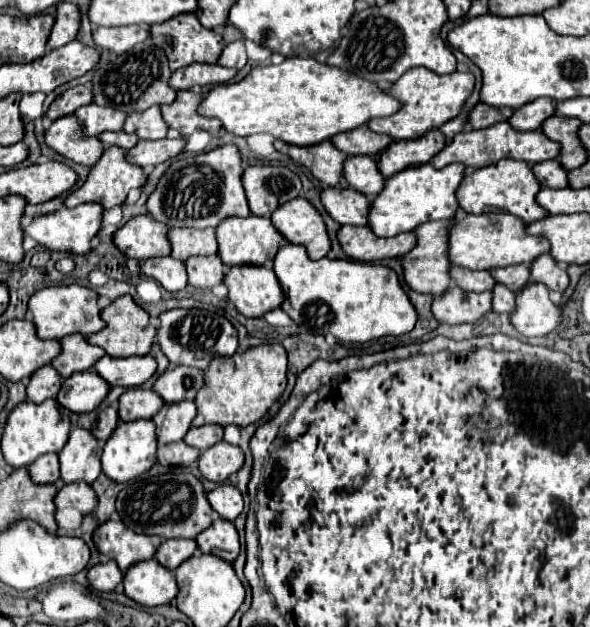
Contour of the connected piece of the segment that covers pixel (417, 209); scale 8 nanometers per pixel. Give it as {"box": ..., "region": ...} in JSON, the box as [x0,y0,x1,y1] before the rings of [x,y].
{"box":[368,163,466,237],"region":[[[430,163],[426,167],[410,167],[400,171],[398,175],[386,179],[384,191],[374,199],[368,221],[370,229],[378,237],[394,237],[400,233],[414,231],[418,225],[426,221],[452,219],[458,211],[456,191],[466,177],[466,167],[462,163],[454,163],[444,169],[434,169]]]}

